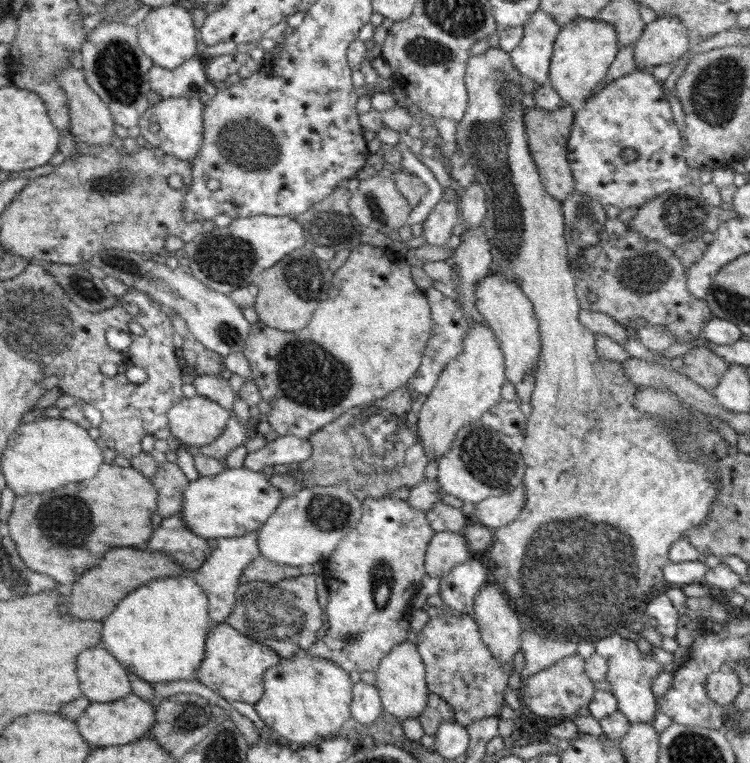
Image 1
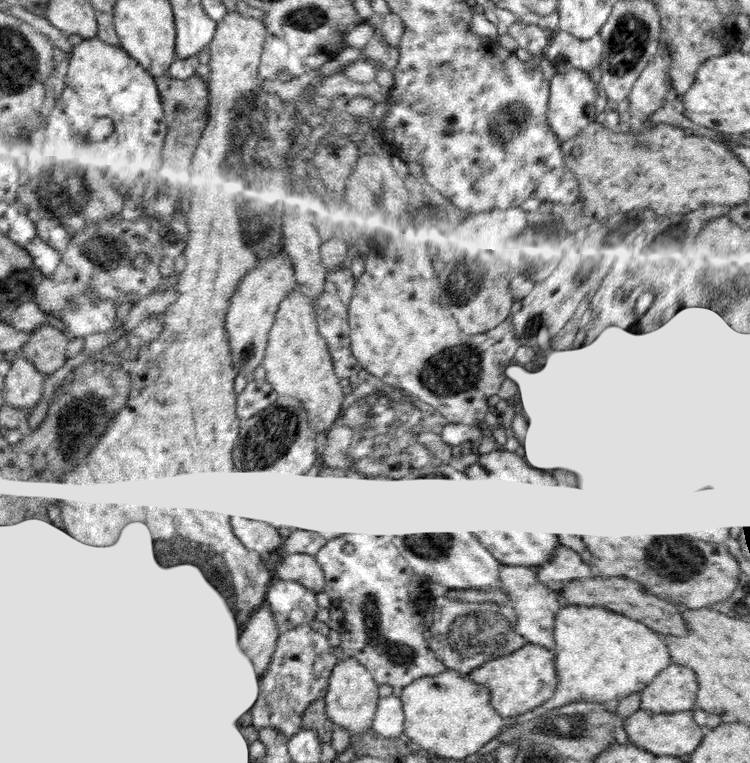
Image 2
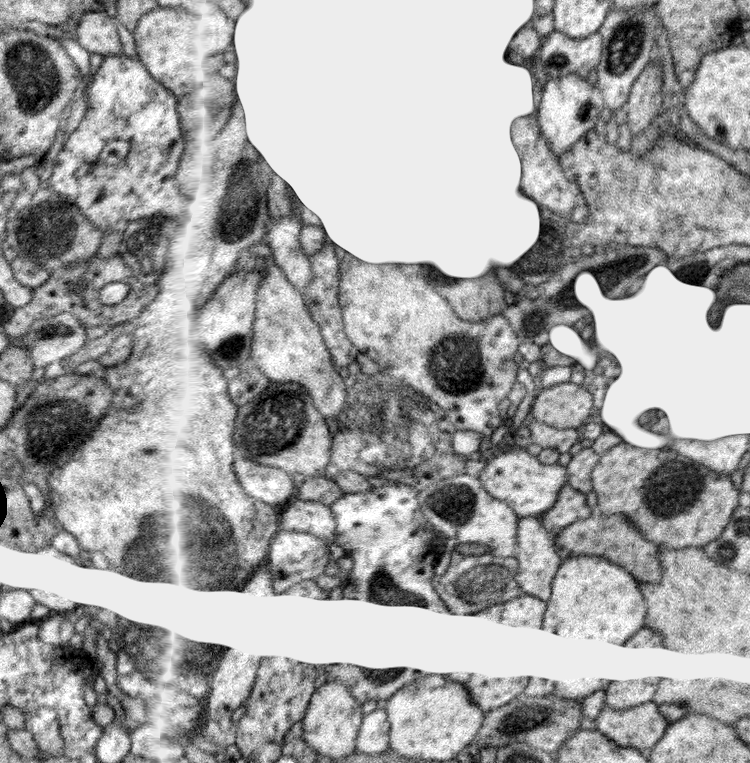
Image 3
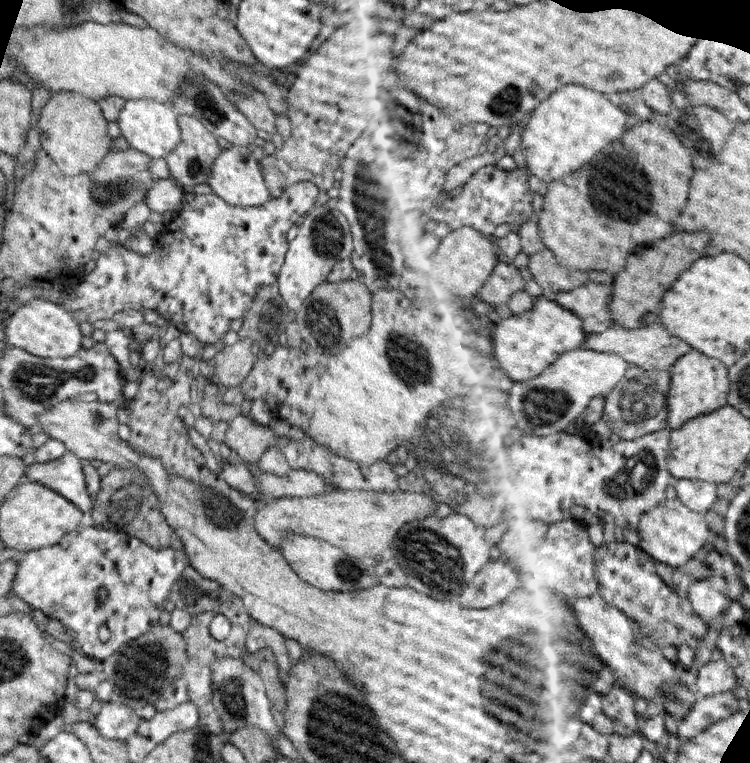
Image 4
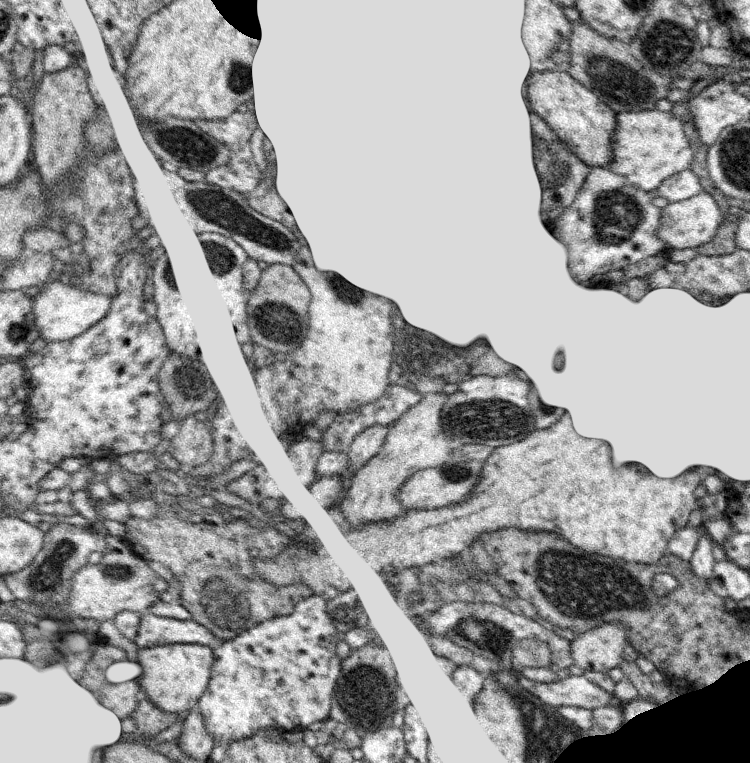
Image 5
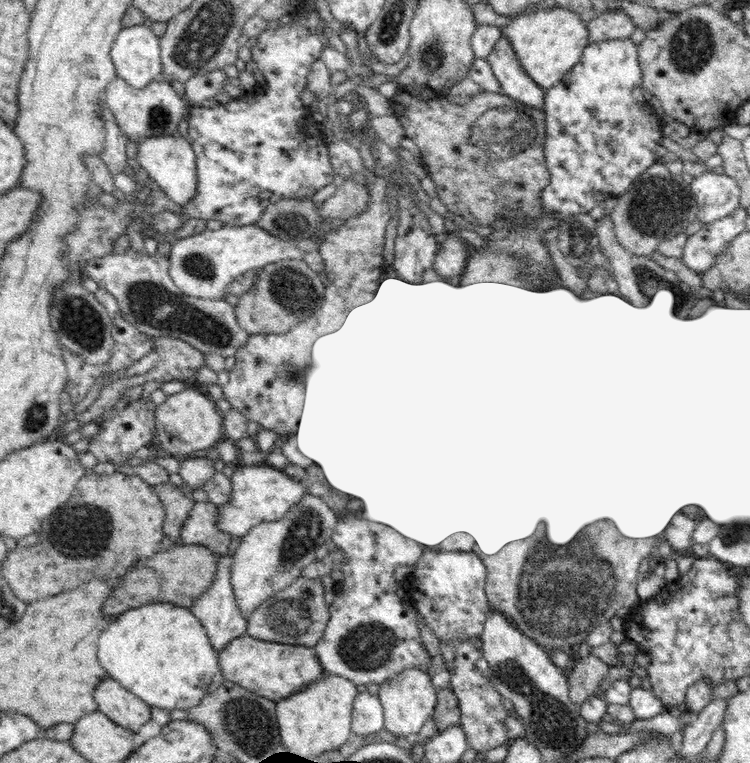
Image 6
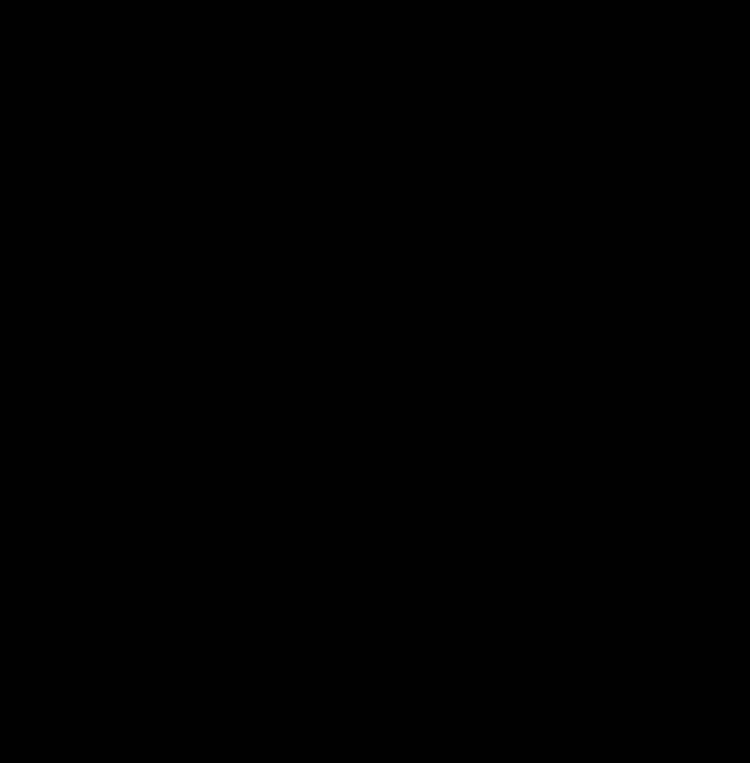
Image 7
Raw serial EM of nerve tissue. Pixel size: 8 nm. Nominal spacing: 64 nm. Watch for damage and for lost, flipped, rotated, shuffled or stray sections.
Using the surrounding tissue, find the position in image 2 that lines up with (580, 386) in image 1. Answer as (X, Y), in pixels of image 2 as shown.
(181, 369)

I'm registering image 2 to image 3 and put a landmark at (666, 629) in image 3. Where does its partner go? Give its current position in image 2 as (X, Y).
(696, 668)

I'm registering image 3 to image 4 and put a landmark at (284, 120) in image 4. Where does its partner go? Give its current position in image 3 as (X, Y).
(644, 147)

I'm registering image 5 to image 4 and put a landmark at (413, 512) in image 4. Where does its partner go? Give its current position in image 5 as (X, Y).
(442, 403)

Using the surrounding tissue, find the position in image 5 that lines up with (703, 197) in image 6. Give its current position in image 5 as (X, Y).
(381, 736)

